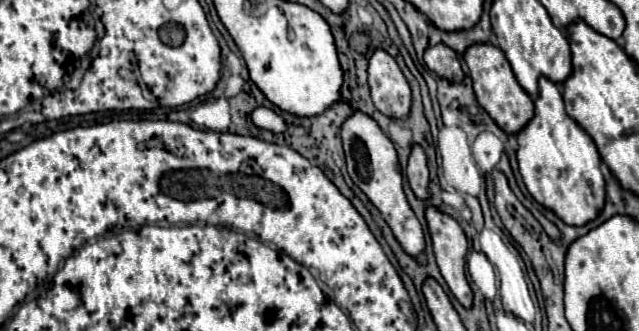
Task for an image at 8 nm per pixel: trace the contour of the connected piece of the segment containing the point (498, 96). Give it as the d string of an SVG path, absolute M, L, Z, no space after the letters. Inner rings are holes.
M473 43L465 49L463 61L469 67L469 75L473 79L473 89L479 105L495 119L495 123L505 133L517 133L529 121L529 117L533 117L533 99L515 79L505 53L493 43Z

